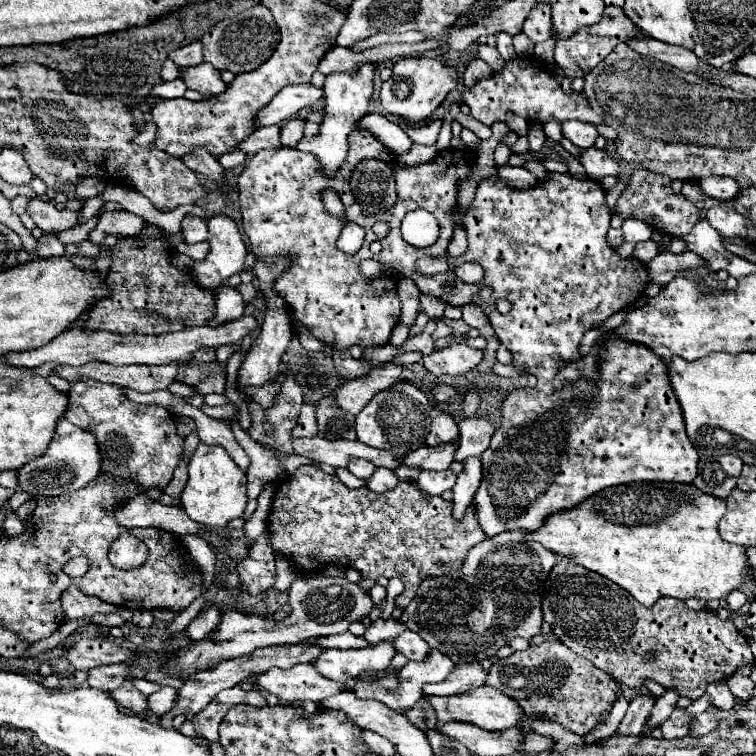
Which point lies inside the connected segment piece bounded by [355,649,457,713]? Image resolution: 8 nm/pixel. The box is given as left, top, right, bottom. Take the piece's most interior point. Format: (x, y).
(436, 666)

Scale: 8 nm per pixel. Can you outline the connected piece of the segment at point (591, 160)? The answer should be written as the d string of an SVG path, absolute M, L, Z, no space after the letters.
M589 147L589 149L579 149L579 153L587 177L601 179L605 175L619 175L619 165L607 151Z

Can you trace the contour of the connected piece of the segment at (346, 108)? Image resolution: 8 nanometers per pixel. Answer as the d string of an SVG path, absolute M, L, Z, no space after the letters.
M361 63L349 71L337 71L327 75L323 91L325 91L325 117L321 123L321 131L313 139L301 139L297 149L309 151L319 157L321 167L327 175L333 175L347 155L347 135L353 131L353 123L359 121L363 115L369 113L369 99L373 95L373 77L375 77L375 63Z

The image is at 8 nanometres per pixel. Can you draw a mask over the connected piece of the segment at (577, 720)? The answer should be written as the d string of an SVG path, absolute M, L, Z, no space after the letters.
M529 645L525 651L517 651L505 659L499 659L489 675L487 685L501 689L513 699L525 701L527 715L543 715L549 721L557 721L565 729L585 735L597 723L601 713L609 711L617 693L621 691L615 679L597 669L589 659L575 655L567 645L543 647Z

